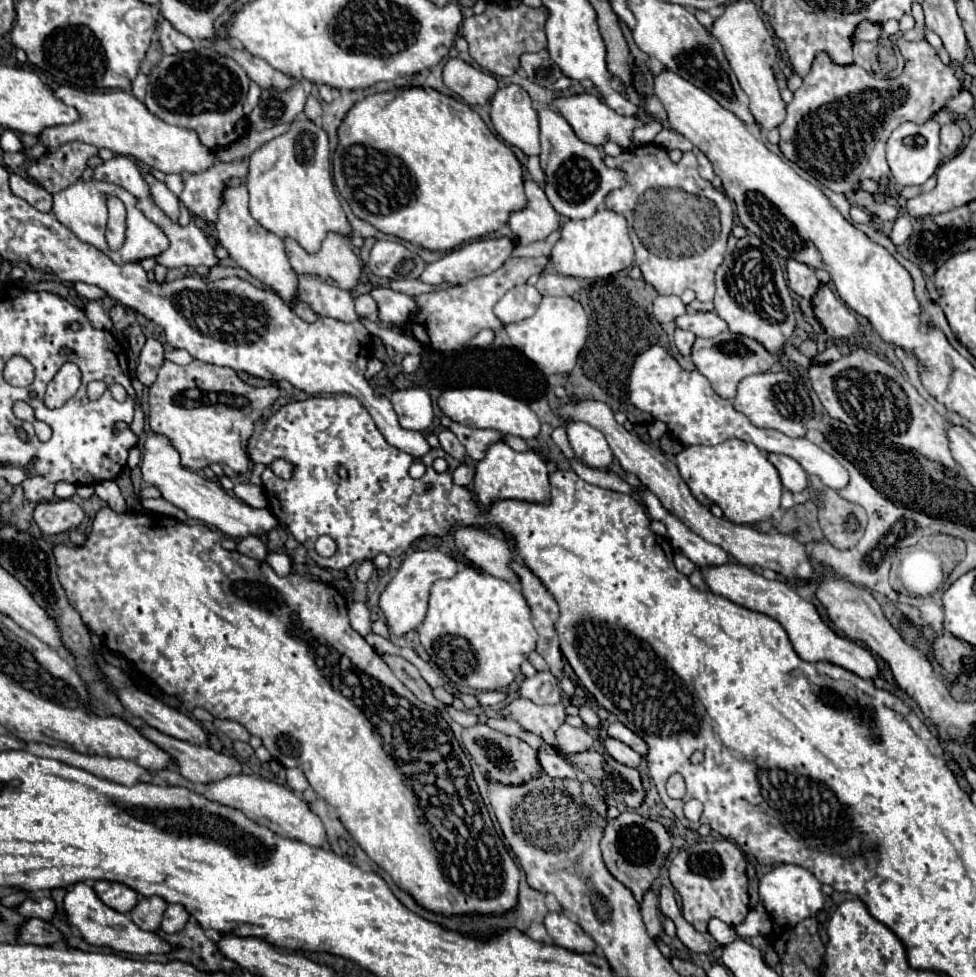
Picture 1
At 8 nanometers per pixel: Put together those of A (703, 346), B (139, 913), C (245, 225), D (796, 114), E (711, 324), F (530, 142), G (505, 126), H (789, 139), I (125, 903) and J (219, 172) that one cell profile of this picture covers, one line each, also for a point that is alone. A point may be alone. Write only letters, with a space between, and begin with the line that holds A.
A
B
C
D H
E
F G
I
J

